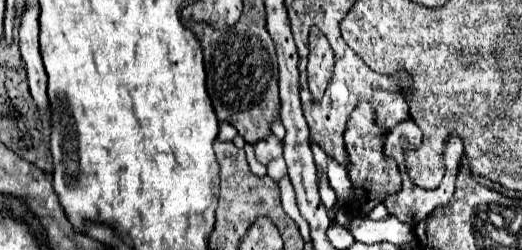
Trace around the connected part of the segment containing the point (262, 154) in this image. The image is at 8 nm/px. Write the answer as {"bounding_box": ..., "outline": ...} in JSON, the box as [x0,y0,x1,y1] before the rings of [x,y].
{"bounding_box":[256,136,282,164],"outline":[[[266,136],[266,140],[258,140],[256,146],[256,158],[260,164],[268,164],[270,160],[282,156],[282,142],[276,138],[276,136]]]}

